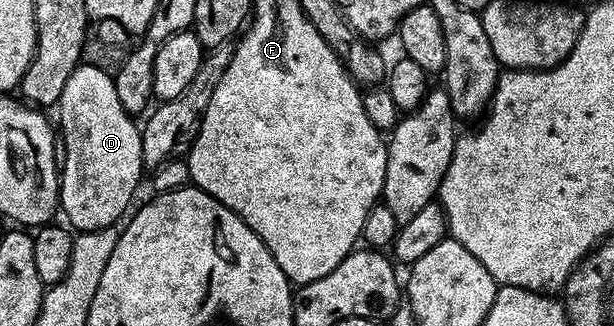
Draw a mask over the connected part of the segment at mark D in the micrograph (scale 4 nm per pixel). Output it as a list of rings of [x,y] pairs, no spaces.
[[[81,63],[69,75],[65,88],[59,96],[59,133],[64,141],[67,158],[65,167],[60,170],[59,209],[69,221],[68,226],[76,232],[100,231],[114,226],[114,222],[124,213],[144,176],[143,156],[141,155],[141,131],[132,114],[125,111],[117,96],[114,76],[100,68]]]

